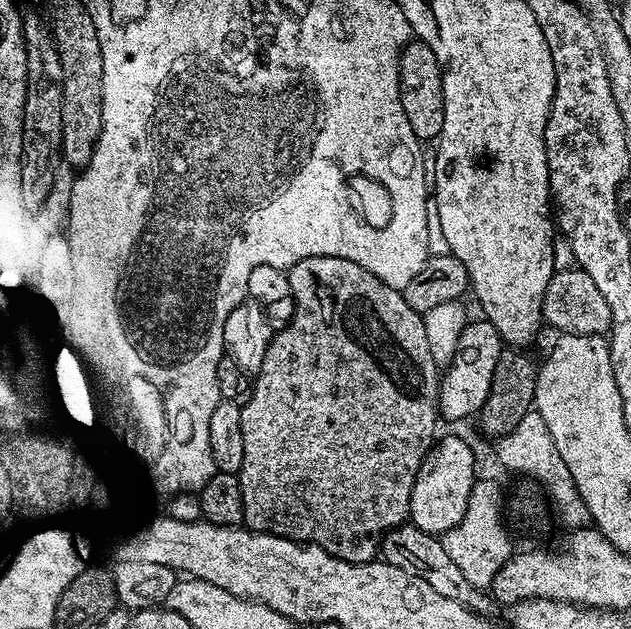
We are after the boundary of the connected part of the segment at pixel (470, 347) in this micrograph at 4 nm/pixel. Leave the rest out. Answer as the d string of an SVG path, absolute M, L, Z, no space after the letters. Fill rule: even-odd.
M469 319L467 326L462 330L462 338L458 338L452 363L442 372L439 402L440 415L445 421L464 420L467 416L475 417L479 413L480 407L490 395L490 386L498 366L498 358L504 351L506 351L506 345L489 320Z

